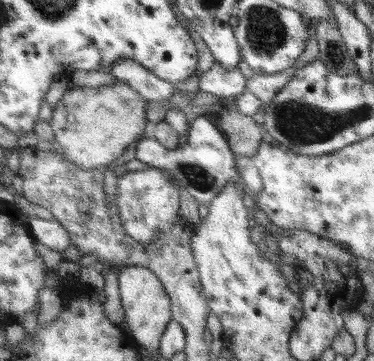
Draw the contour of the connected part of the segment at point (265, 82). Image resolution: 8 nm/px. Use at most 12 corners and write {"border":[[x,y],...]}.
{"border":[[282,72],[254,74],[245,90],[262,101],[252,117],[262,129],[264,108],[294,78]]}

